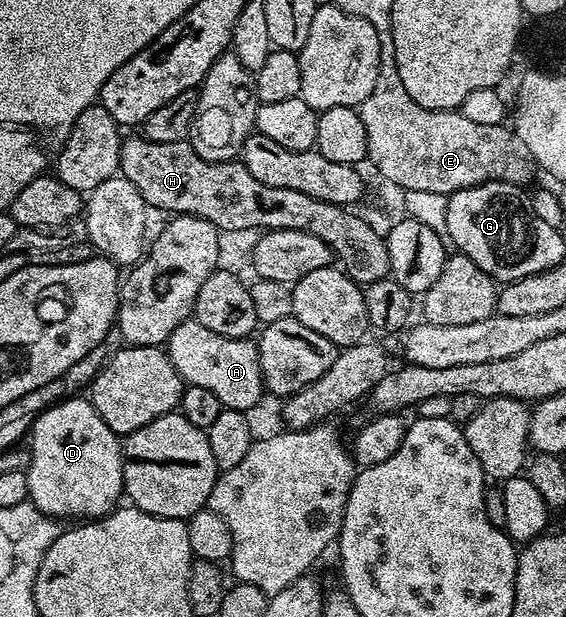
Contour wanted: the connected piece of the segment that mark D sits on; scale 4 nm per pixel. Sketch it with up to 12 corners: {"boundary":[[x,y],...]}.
{"boundary":[[89,398],[28,432],[29,502],[100,519],[124,495],[119,436]]}

